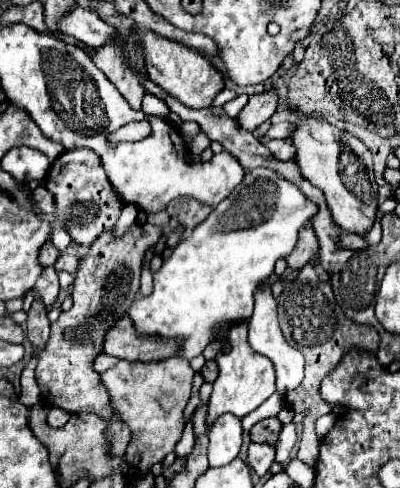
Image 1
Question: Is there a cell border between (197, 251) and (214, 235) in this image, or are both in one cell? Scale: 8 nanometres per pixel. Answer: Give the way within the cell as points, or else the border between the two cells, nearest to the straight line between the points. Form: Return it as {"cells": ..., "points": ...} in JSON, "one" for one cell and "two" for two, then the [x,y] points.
{"cells":"one","points":[[207,245]]}

